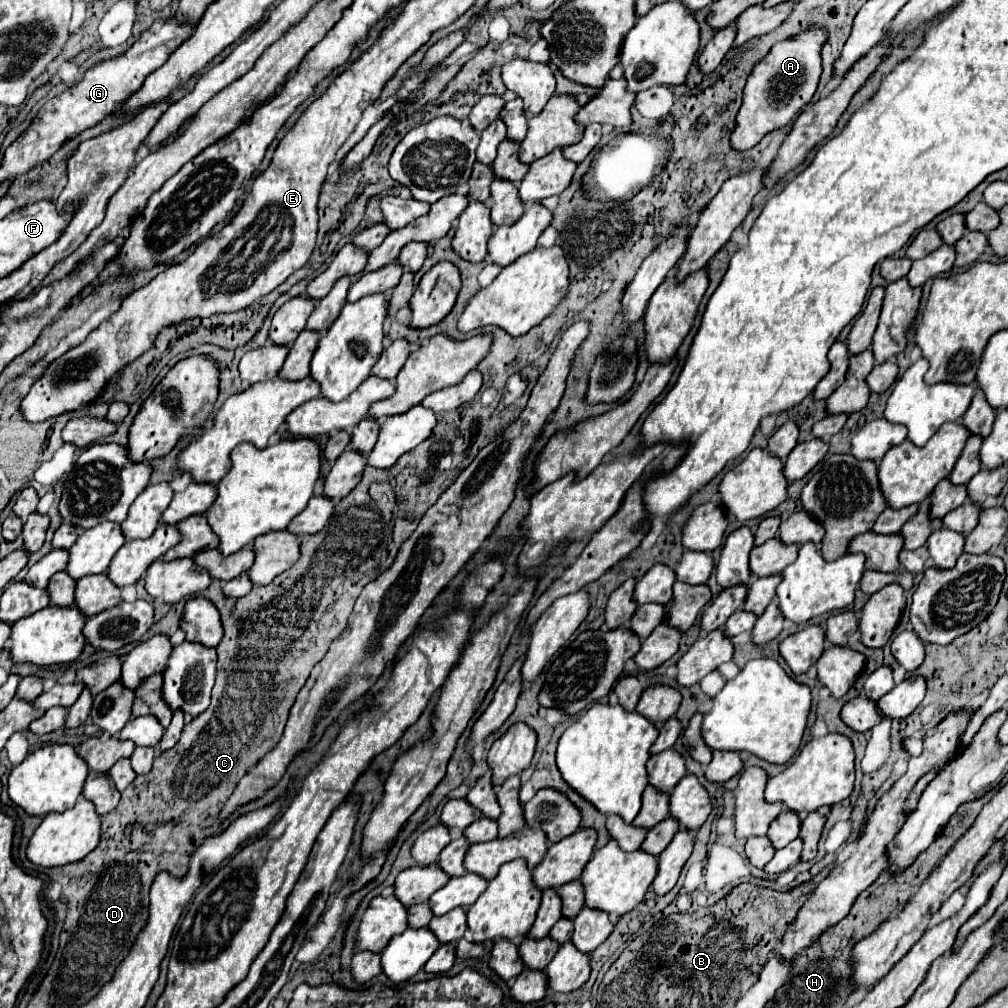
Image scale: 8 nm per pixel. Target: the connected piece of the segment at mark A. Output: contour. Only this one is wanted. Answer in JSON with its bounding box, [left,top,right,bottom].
[731,29,825,149]

